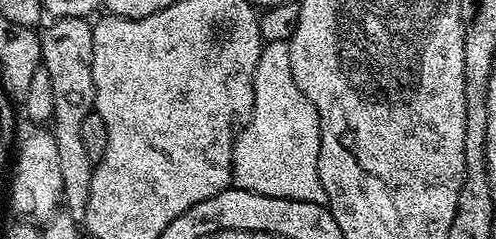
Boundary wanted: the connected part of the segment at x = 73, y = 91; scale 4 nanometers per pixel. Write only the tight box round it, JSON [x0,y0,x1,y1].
[41,17,95,222]

